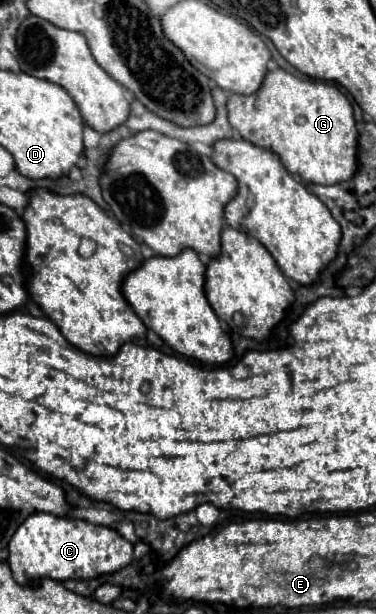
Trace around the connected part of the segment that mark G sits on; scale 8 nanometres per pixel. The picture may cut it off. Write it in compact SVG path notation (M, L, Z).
M277 68L267 72L263 86L255 94L233 94L227 102L227 110L229 122L241 134L241 138L275 152L291 174L299 174L303 180L313 184L337 184L339 180L351 180L351 172L355 172L355 140L359 140L359 132L355 126L353 108L337 86L326 81L299 78Z

